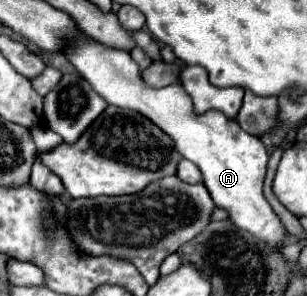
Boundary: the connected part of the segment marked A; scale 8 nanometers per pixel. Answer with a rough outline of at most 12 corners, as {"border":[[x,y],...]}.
{"border":[[127,50],[65,56],[113,106],[139,110],[199,166],[215,206],[269,250],[287,230],[263,196],[269,156],[181,84],[147,88]]}

